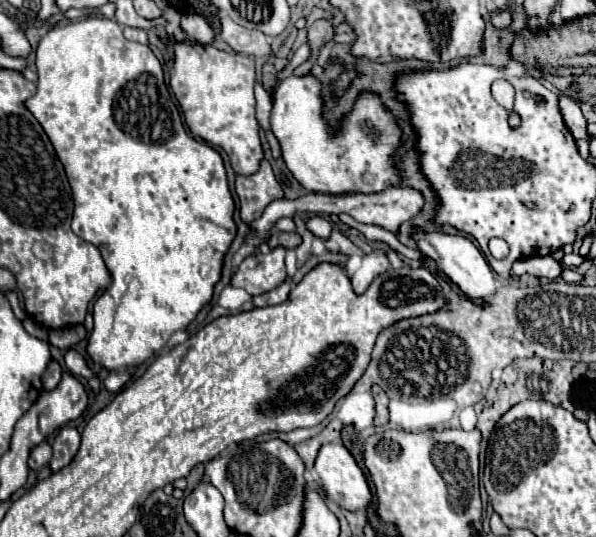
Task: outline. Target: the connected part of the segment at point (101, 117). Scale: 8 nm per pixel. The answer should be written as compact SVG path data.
M89 16L89 18L69 21L69 24L65 24L65 26L49 30L37 46L37 74L39 74L37 94L33 98L29 98L25 102L25 106L39 120L39 124L43 126L45 134L51 140L61 164L65 166L65 174L69 178L73 204L75 204L71 230L79 238L83 238L85 242L89 242L101 250L103 260L107 264L107 270L111 274L111 286L93 304L95 326L93 326L93 332L91 332L89 342L87 342L87 354L95 364L99 364L107 370L139 368L149 358L153 358L177 330L187 328L195 320L199 310L211 300L213 288L221 278L225 254L227 254L227 250L229 250L229 246L237 234L237 224L233 220L235 202L233 202L233 196L229 192L229 182L227 182L227 172L225 172L223 160L221 160L219 152L213 150L209 144L197 142L195 138L191 138L185 132L185 128L181 124L179 110L173 104L169 90L165 86L161 64L155 58L155 54L151 52L151 48L125 40L123 28L117 22L113 22L112 19L103 16Z

